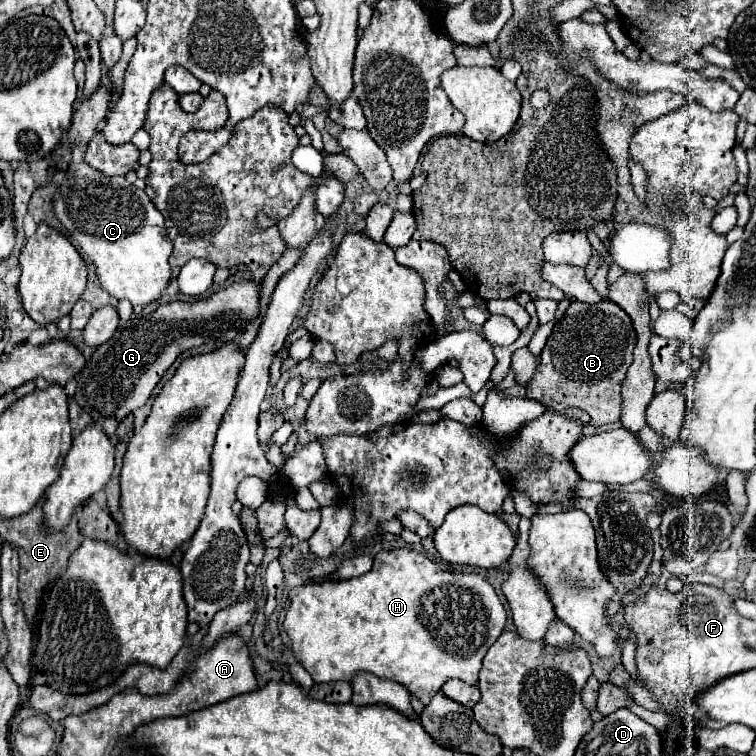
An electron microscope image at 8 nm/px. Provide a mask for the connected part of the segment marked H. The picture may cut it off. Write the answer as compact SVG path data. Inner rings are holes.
M408 546L378 552L374 556L372 570L362 574L362 576L356 576L356 578L350 578L350 580L326 578L322 582L310 582L310 584L296 586L296 588L290 590L290 600L292 600L292 604L290 604L290 610L288 610L286 618L284 618L284 630L286 630L286 634L292 640L292 652L294 652L296 660L312 674L312 680L316 684L332 682L332 680L346 680L346 682L350 682L356 672L368 670L368 672L374 672L376 676L382 676L382 678L388 678L388 680L394 680L394 682L406 686L408 692L412 692L424 706L432 700L432 696L444 686L444 682L448 678L458 678L462 682L468 682L468 684L476 686L478 684L478 674L482 670L482 660L484 660L486 652L498 640L498 636L502 634L502 630L506 626L506 610L504 610L498 594L494 592L494 588L478 572L464 574L464 572L442 570L430 558L426 558L424 554L420 554L420 552L416 552L416 550L408 548Z

